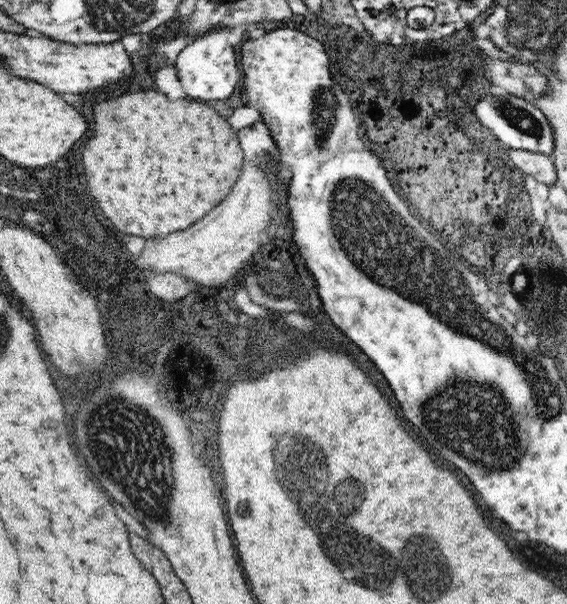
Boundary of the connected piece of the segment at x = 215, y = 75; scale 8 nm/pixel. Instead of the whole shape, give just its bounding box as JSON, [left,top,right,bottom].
[175,27,242,100]

